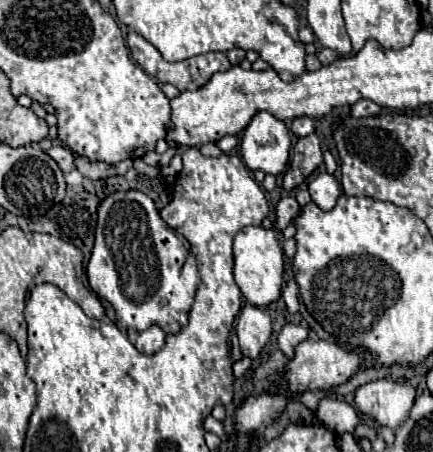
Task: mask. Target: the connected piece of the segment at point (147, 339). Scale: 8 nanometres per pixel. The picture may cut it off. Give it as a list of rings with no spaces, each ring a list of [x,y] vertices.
[[[150,326],[148,330],[140,332],[138,340],[136,340],[136,348],[142,354],[156,354],[162,346],[164,346],[164,332],[158,326]]]

